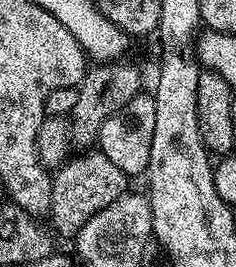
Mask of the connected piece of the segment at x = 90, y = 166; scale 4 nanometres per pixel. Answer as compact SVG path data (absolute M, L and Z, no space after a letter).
M89 150L77 155L66 160L56 169L53 176L53 193L48 219L53 220L51 228L58 237L76 237L77 231L91 217L99 214L99 210L111 206L111 202L126 195L128 188L125 187L131 184L130 177L125 176L123 170L119 170L119 166L115 166L115 162L111 162L111 158L104 156L100 150Z

